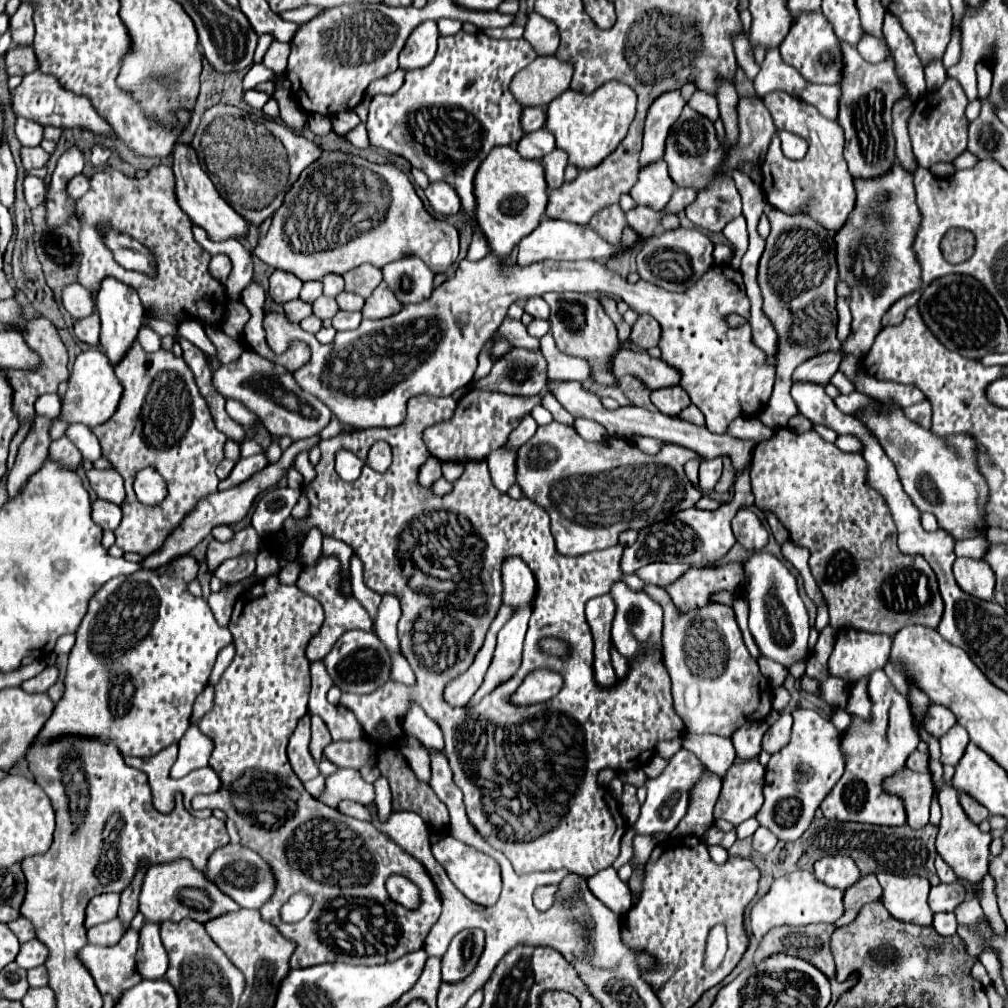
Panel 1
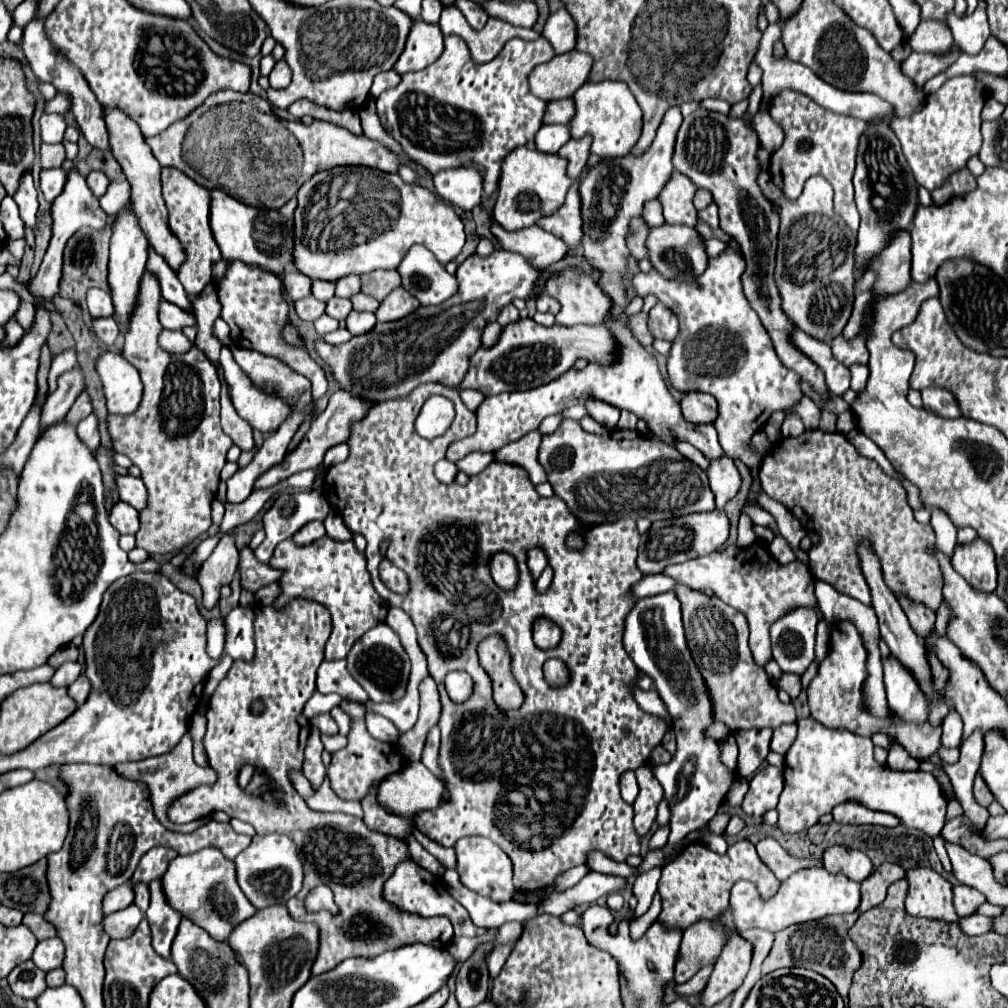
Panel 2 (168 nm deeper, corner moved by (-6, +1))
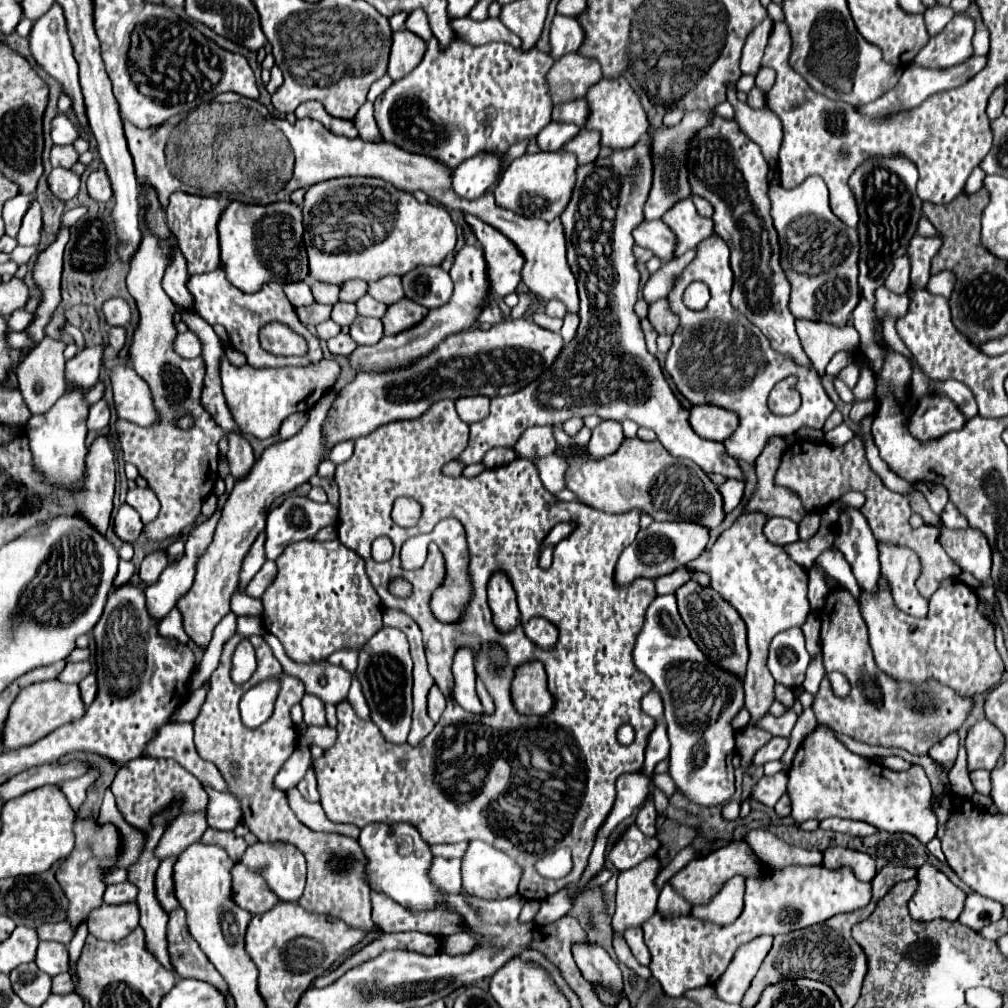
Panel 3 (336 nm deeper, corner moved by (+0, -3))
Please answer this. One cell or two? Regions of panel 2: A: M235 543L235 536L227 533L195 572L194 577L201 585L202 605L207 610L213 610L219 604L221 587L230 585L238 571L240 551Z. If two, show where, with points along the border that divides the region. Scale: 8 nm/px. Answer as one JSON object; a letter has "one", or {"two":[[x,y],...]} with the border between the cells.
{"A":"one"}

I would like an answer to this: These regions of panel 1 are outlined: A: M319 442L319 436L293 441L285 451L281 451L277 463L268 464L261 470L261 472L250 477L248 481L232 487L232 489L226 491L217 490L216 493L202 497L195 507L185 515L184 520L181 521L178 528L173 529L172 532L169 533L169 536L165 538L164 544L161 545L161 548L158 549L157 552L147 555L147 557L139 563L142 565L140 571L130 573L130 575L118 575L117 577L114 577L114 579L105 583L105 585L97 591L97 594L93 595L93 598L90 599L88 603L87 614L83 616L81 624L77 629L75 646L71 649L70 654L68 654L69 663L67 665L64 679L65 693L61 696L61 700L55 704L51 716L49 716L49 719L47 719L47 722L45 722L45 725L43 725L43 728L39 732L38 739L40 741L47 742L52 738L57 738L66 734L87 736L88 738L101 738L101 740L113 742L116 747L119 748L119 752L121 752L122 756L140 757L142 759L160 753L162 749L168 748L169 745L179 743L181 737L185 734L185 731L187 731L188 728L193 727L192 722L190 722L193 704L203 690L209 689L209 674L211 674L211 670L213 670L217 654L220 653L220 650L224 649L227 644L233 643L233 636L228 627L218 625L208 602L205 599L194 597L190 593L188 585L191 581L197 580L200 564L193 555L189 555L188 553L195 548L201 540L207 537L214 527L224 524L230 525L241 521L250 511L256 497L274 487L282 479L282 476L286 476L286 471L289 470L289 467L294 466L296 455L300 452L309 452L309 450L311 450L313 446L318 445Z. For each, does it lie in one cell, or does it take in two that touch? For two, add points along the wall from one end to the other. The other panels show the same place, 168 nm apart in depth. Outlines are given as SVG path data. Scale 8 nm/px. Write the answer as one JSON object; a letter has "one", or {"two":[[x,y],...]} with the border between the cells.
{"A":{"two":[[187,554],[182,553],[156,568],[142,568]]}}

